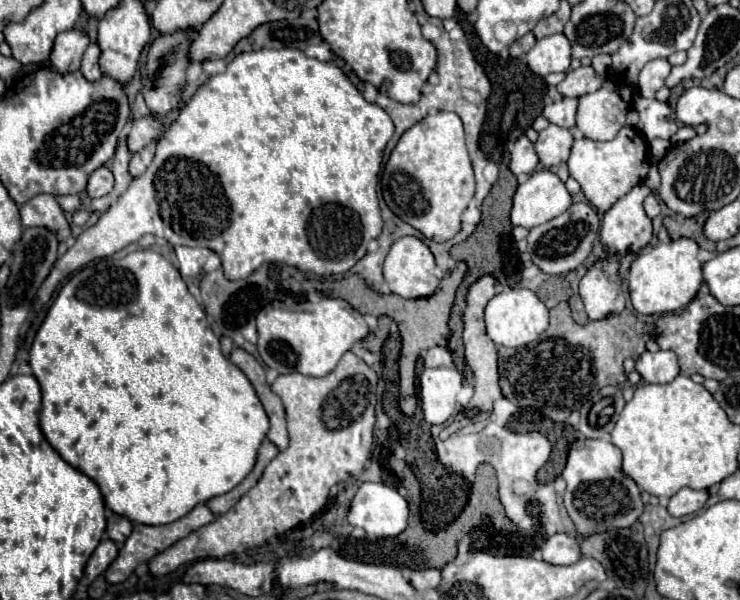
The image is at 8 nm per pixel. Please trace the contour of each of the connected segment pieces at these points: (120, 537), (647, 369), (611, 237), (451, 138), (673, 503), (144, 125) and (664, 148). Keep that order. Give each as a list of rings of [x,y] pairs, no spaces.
[[[111,513],[107,517],[107,537],[113,539],[117,545],[123,545],[123,541],[131,535],[131,521]]]
[[[673,351],[641,353],[635,361],[635,371],[643,377],[645,383],[669,383],[679,375],[679,363]]]
[[[637,185],[605,213],[601,225],[601,243],[611,253],[637,253],[651,241],[653,227],[643,209],[643,199],[649,193],[651,189],[647,185]]]
[[[435,111],[409,127],[381,175],[387,207],[431,241],[447,241],[461,231],[461,215],[475,193],[475,177],[465,147],[463,123],[457,113]]]
[[[683,487],[679,493],[675,493],[669,501],[667,511],[673,517],[683,517],[683,515],[691,515],[697,513],[705,501],[709,499],[709,489],[691,489],[691,487]]]
[[[141,117],[131,121],[131,133],[127,137],[127,147],[131,153],[141,151],[147,147],[153,139],[159,139],[163,135],[163,125],[153,117]]]
[[[655,139],[649,143],[649,159],[651,163],[659,163],[659,159],[663,159],[663,155],[669,151],[671,143],[665,139]]]

